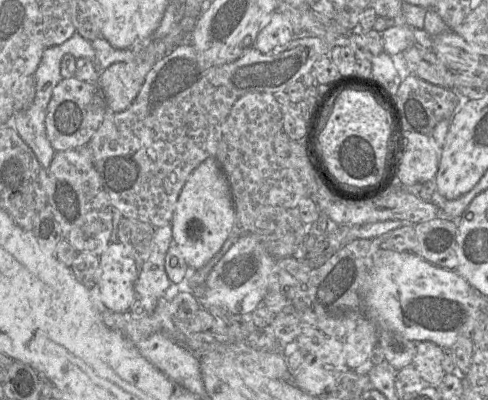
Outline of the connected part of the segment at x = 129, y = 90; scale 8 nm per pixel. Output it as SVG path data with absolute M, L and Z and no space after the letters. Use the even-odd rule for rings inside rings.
M117 62L101 71L97 84L105 97L107 110L126 110L138 95L147 73L157 62Z

